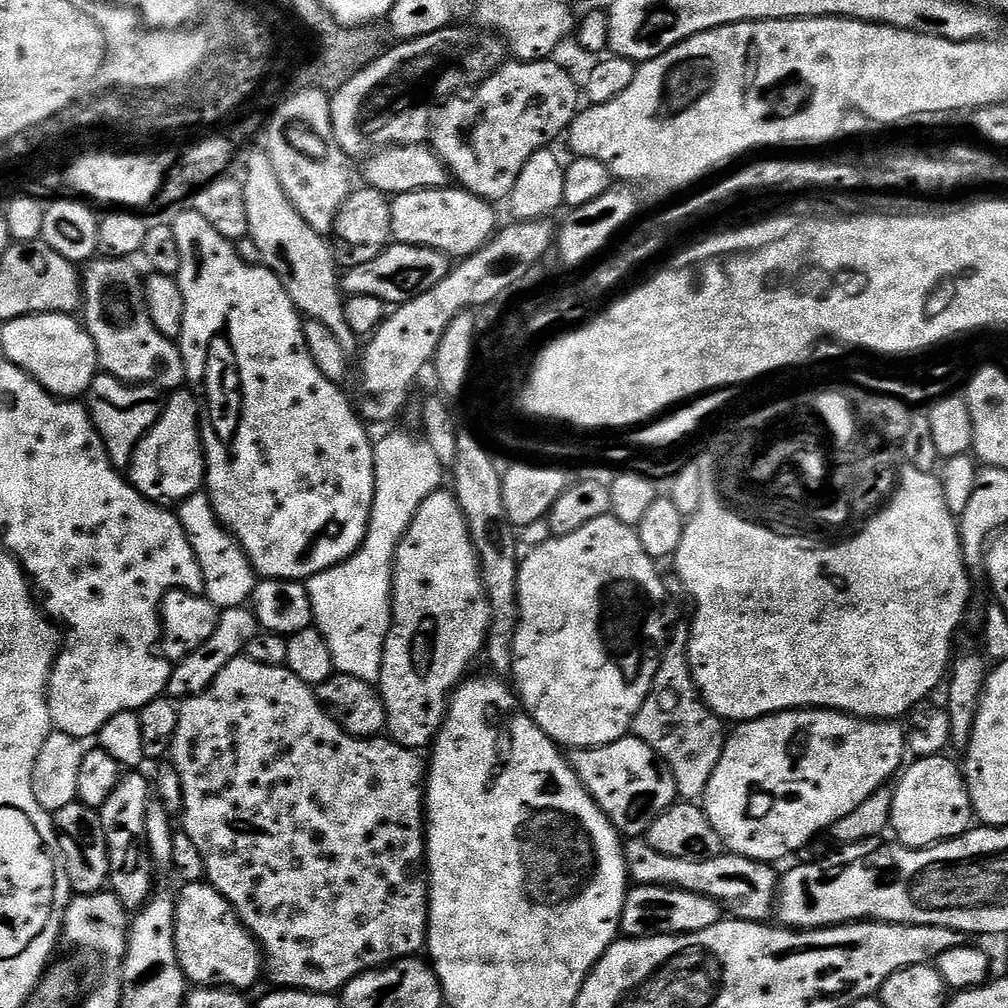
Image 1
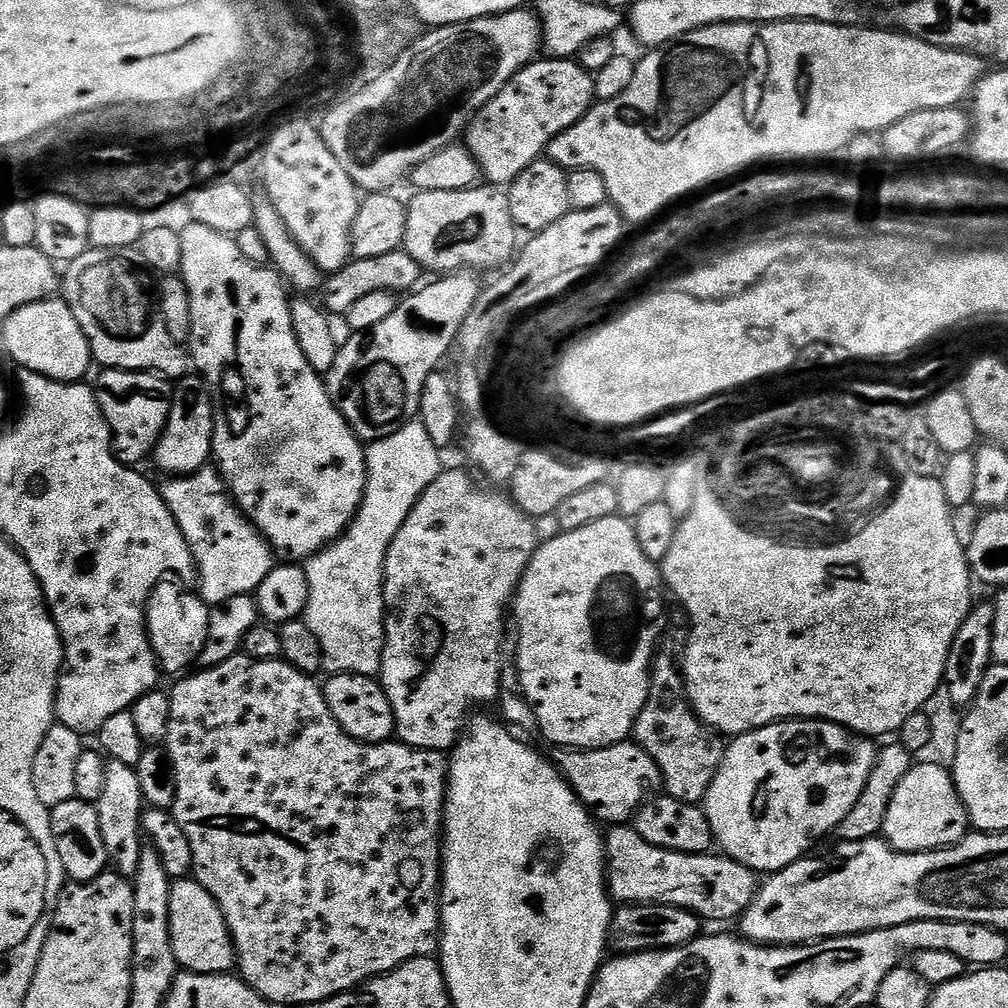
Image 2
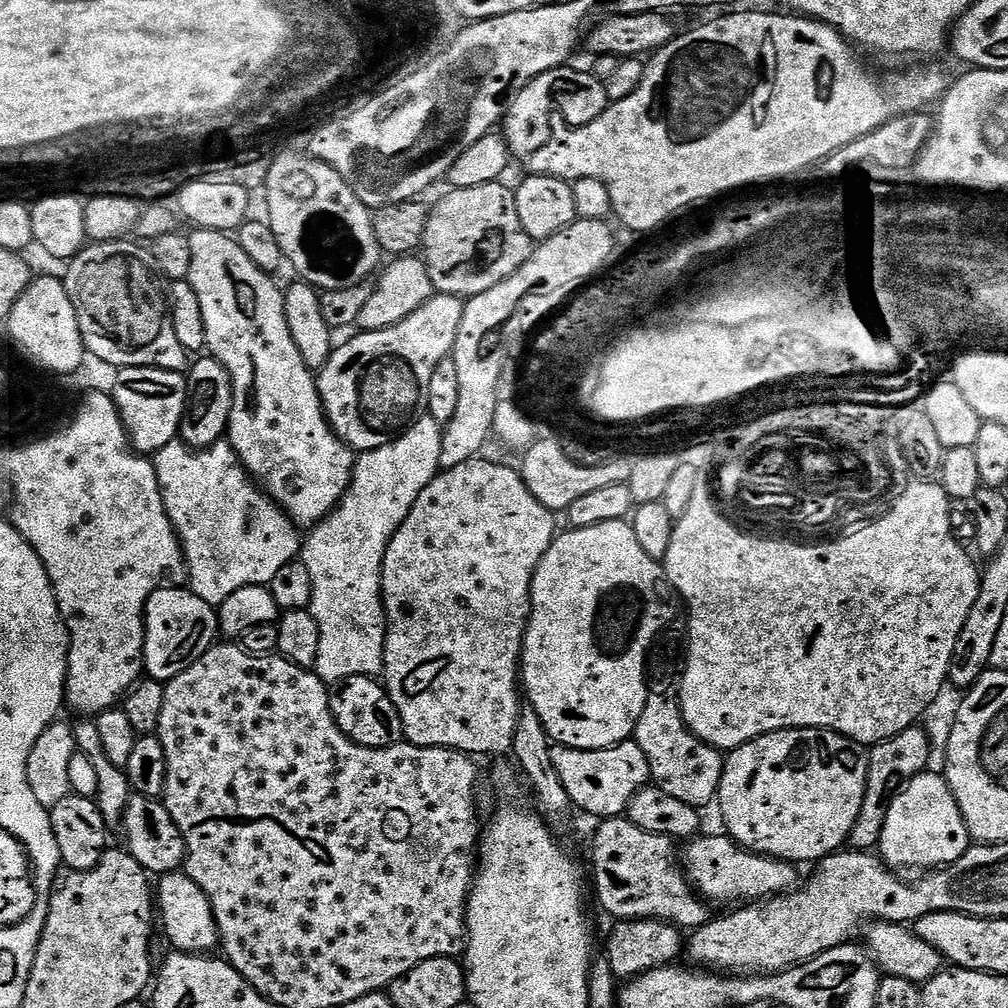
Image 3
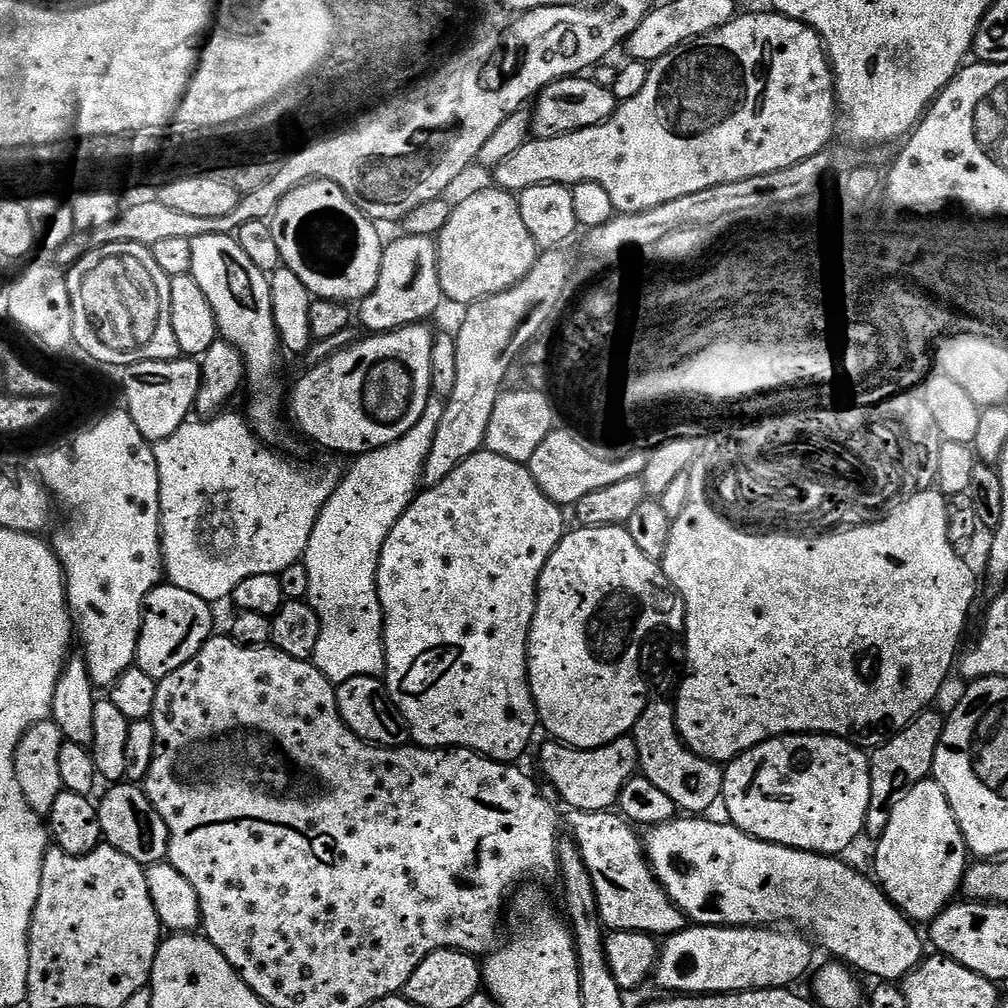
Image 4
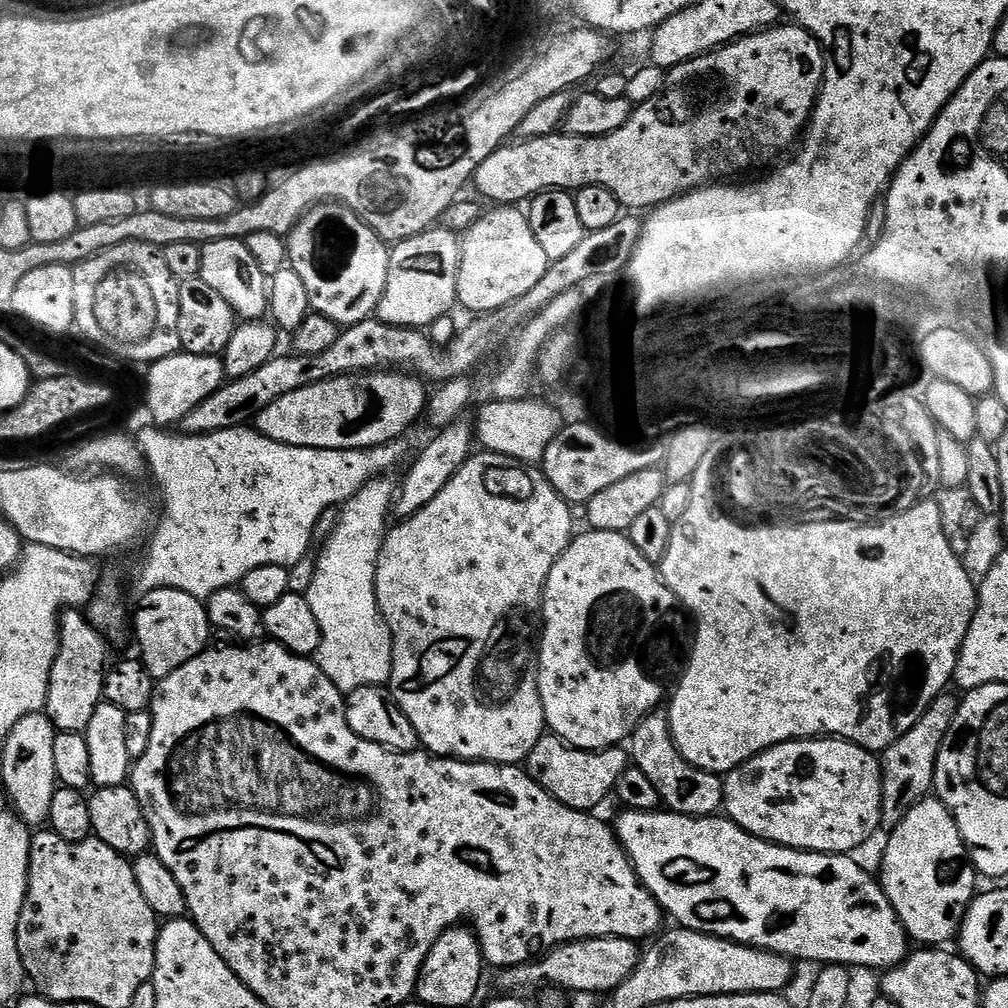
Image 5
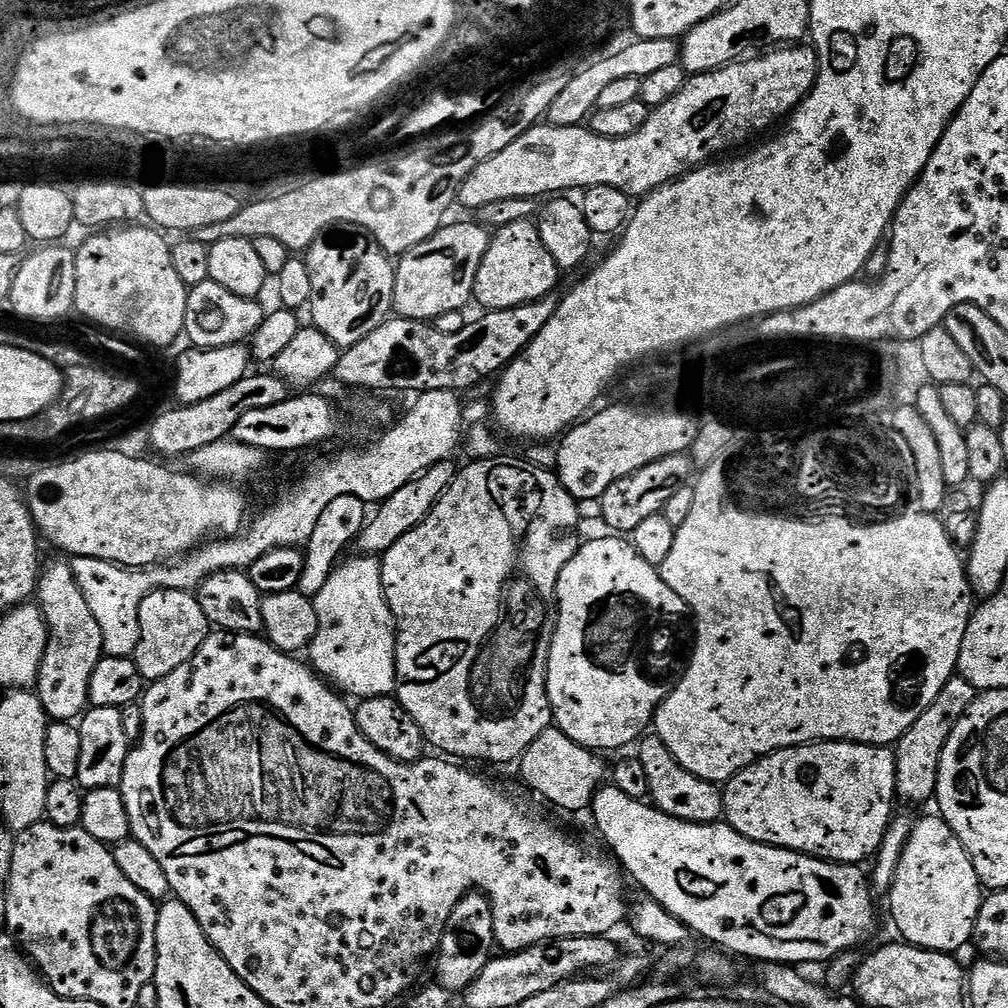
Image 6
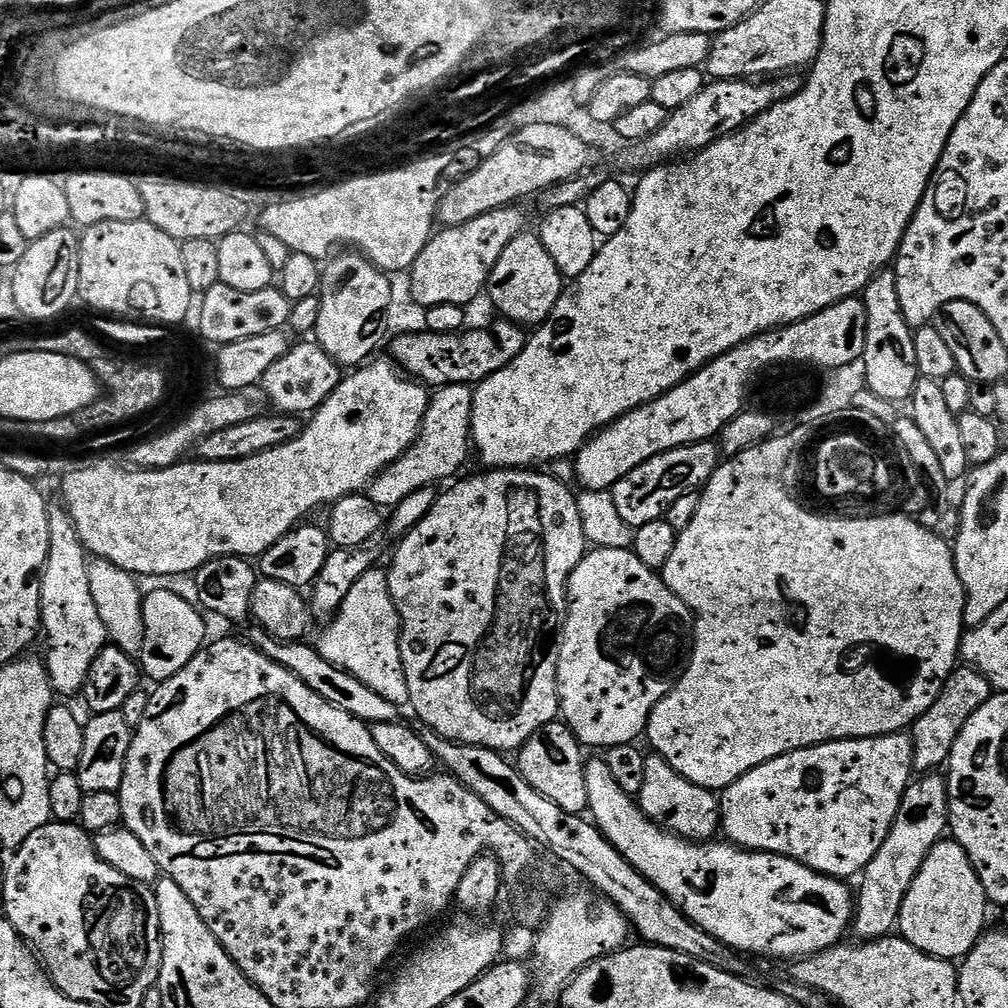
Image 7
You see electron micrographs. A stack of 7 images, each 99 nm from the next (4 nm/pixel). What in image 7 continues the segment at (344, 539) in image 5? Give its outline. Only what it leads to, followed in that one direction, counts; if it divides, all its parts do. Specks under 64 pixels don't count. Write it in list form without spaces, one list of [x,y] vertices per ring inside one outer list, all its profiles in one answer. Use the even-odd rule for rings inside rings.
[[[383,567],[371,568],[346,594],[346,602],[336,611],[328,628],[320,636],[320,656],[334,666],[354,674],[362,686],[370,686],[374,694],[394,702],[403,709],[408,704],[406,674],[400,653],[400,615],[394,606],[394,598],[388,592],[388,574]]]

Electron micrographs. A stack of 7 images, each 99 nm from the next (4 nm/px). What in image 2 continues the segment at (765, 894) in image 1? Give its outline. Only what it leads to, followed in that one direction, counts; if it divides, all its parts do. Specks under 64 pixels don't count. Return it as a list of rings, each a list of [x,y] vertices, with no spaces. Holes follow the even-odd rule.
[[[612,826],[606,832],[606,887],[608,895],[617,905],[623,906],[625,904],[669,904],[675,908],[685,908],[691,912],[695,912],[700,917],[701,921],[708,922],[708,920],[732,920],[743,916],[744,912],[754,902],[756,893],[758,891],[758,876],[751,868],[747,868],[744,864],[738,863],[732,857],[723,854],[682,854],[674,850],[662,850],[658,846],[650,846],[650,842],[646,842],[646,838],[642,838],[642,834],[636,832],[635,827],[632,826]]]

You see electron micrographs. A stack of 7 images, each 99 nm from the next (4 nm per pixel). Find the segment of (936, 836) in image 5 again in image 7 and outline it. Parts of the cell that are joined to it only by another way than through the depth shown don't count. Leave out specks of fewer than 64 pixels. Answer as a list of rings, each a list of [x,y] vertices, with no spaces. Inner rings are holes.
[[[945,838],[936,843],[930,854],[926,854],[926,862],[922,862],[922,870],[918,870],[918,878],[914,878],[910,886],[906,902],[902,902],[898,932],[926,955],[956,962],[967,956],[969,950],[984,935],[984,919],[988,916],[988,908],[990,909],[990,901],[976,873],[976,865],[968,857],[966,850],[962,850],[958,841]]]

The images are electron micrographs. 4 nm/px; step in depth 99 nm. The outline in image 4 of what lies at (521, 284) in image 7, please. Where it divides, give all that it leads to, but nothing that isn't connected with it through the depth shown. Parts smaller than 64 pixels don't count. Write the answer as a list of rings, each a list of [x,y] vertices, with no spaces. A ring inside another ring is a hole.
[[[489,186],[473,196],[457,203],[450,214],[450,222],[440,231],[438,237],[438,259],[440,262],[440,285],[444,291],[445,301],[453,300],[456,304],[467,306],[484,300],[499,292],[506,292],[520,280],[524,280],[536,265],[538,249],[534,238],[530,238],[530,230],[526,230],[526,222],[522,222],[522,214],[517,197],[502,188]]]

